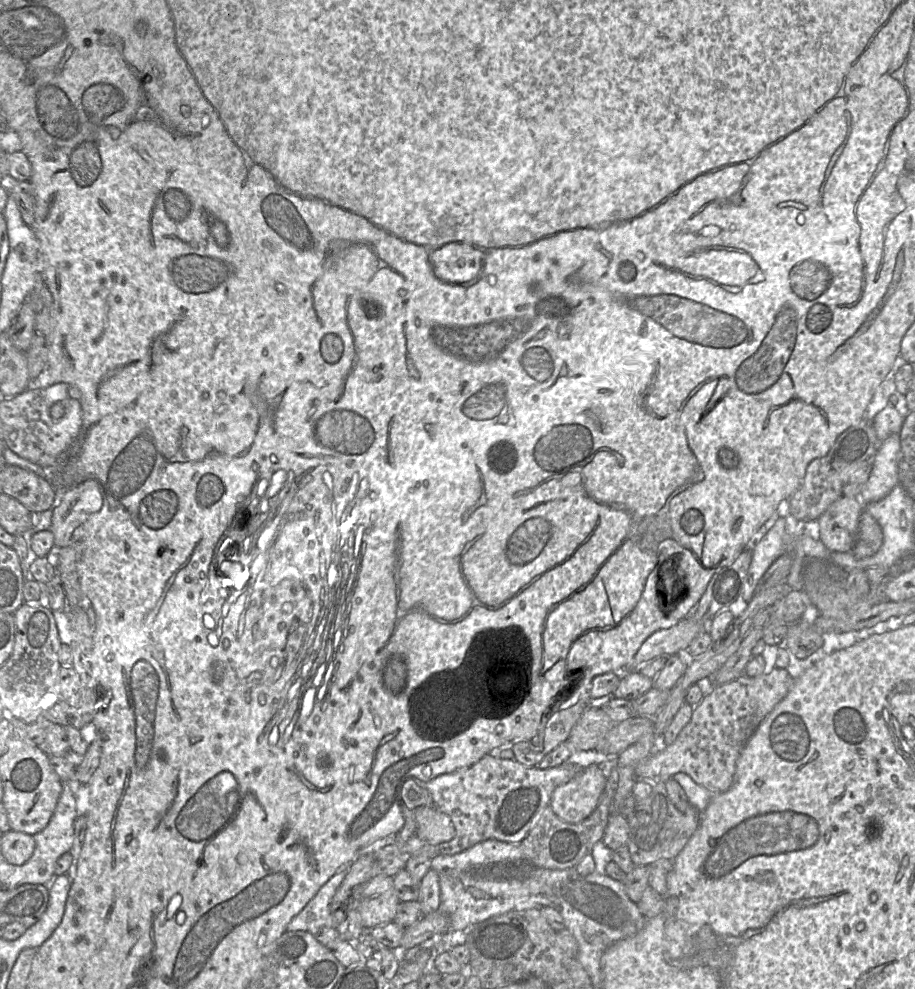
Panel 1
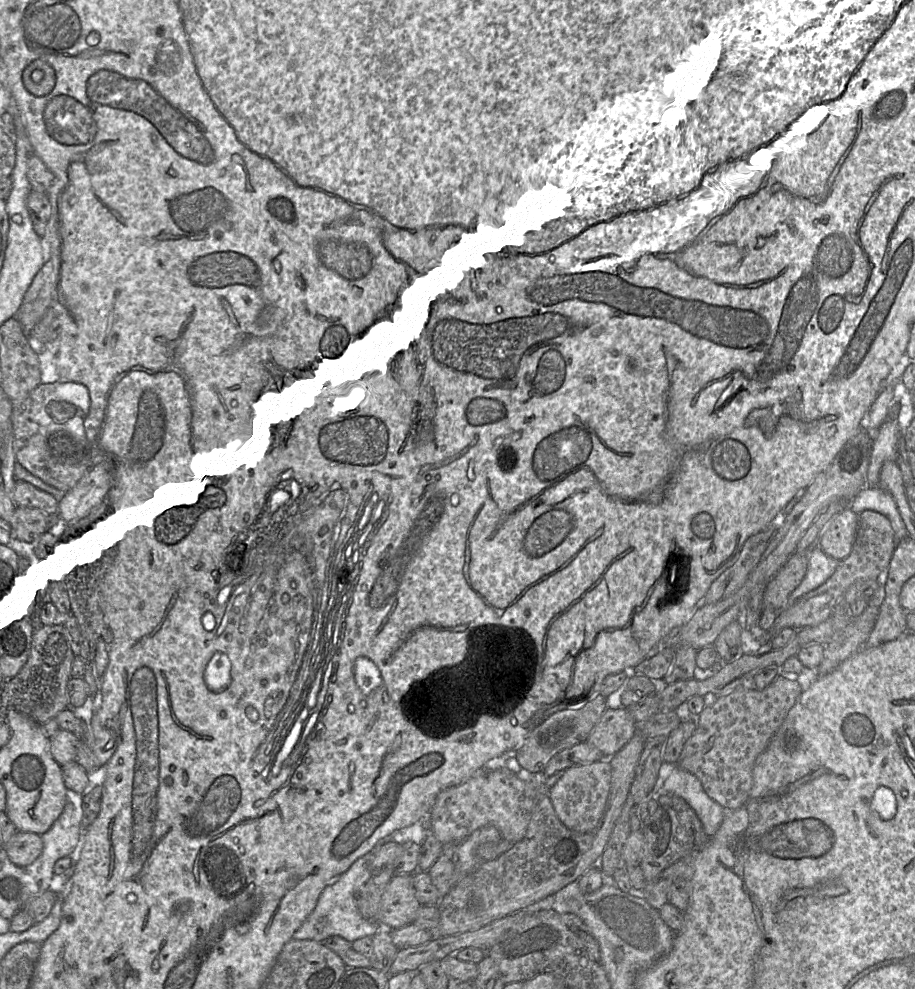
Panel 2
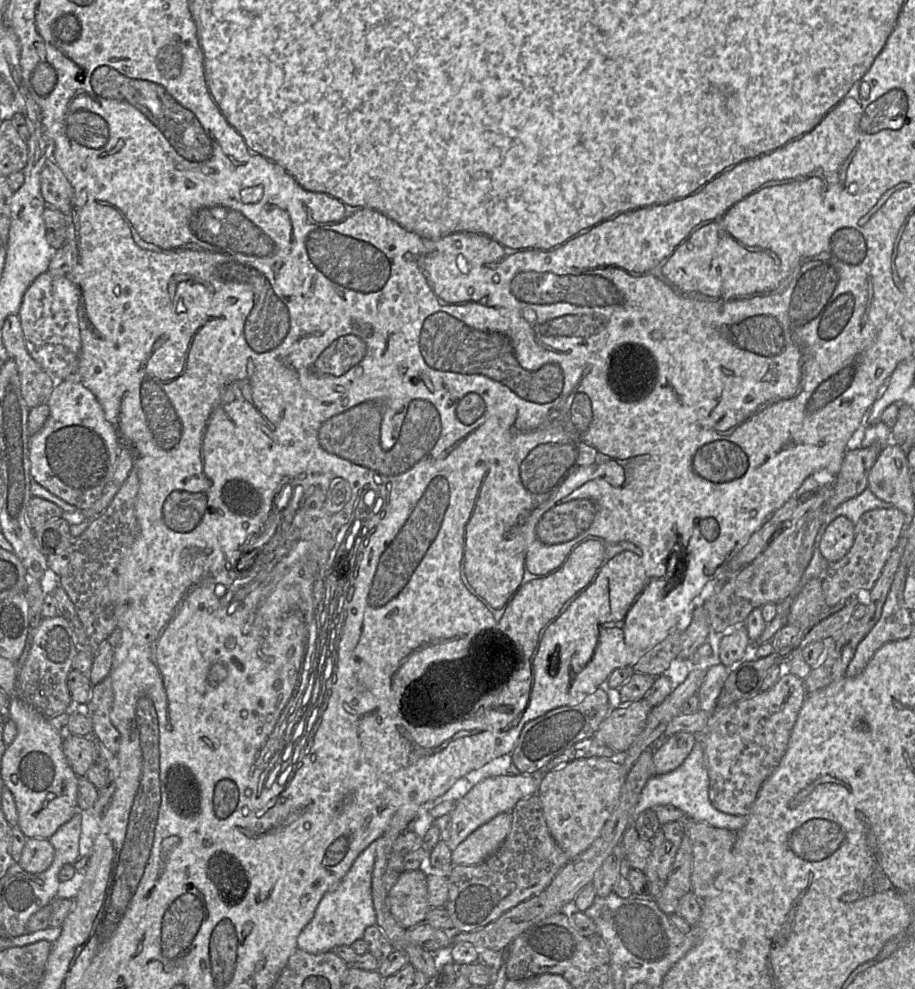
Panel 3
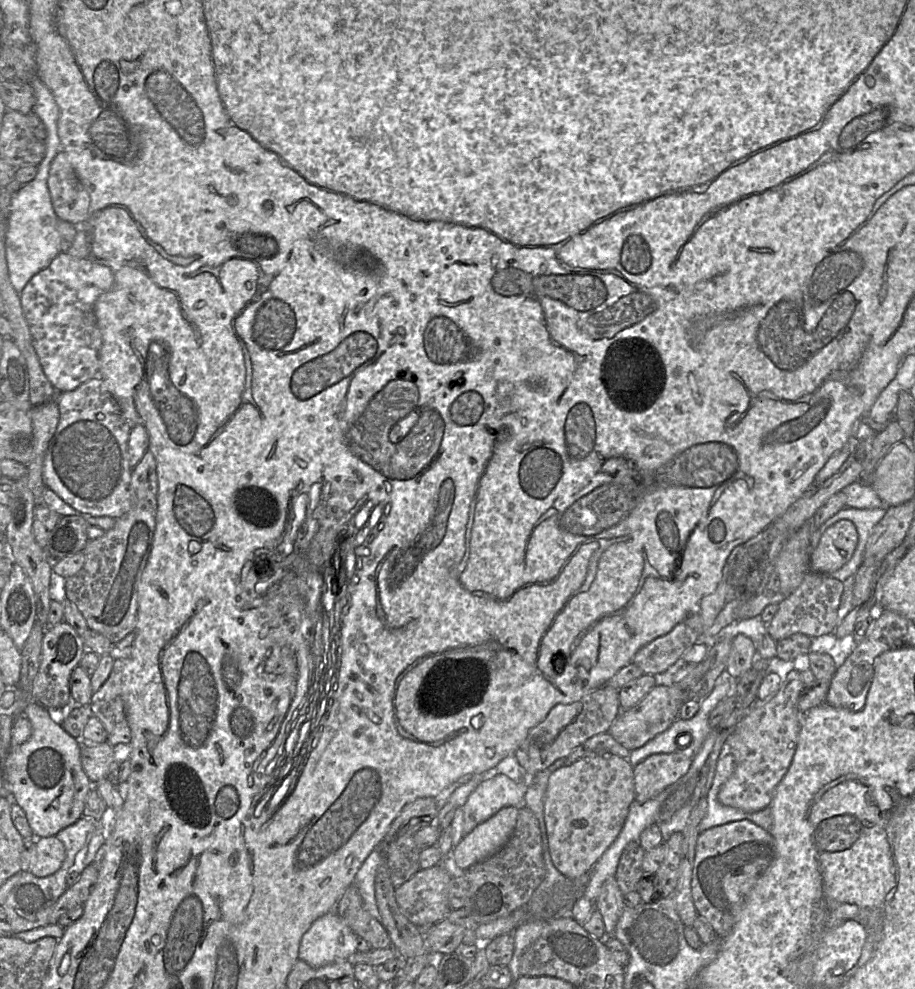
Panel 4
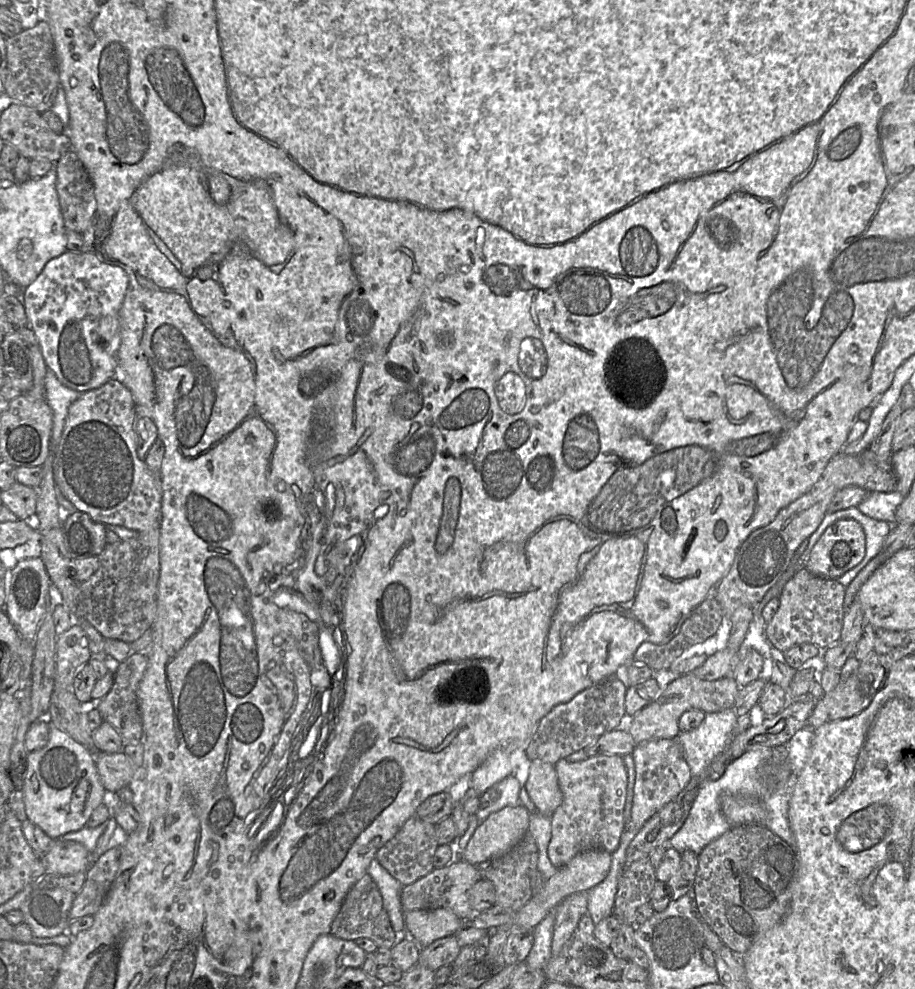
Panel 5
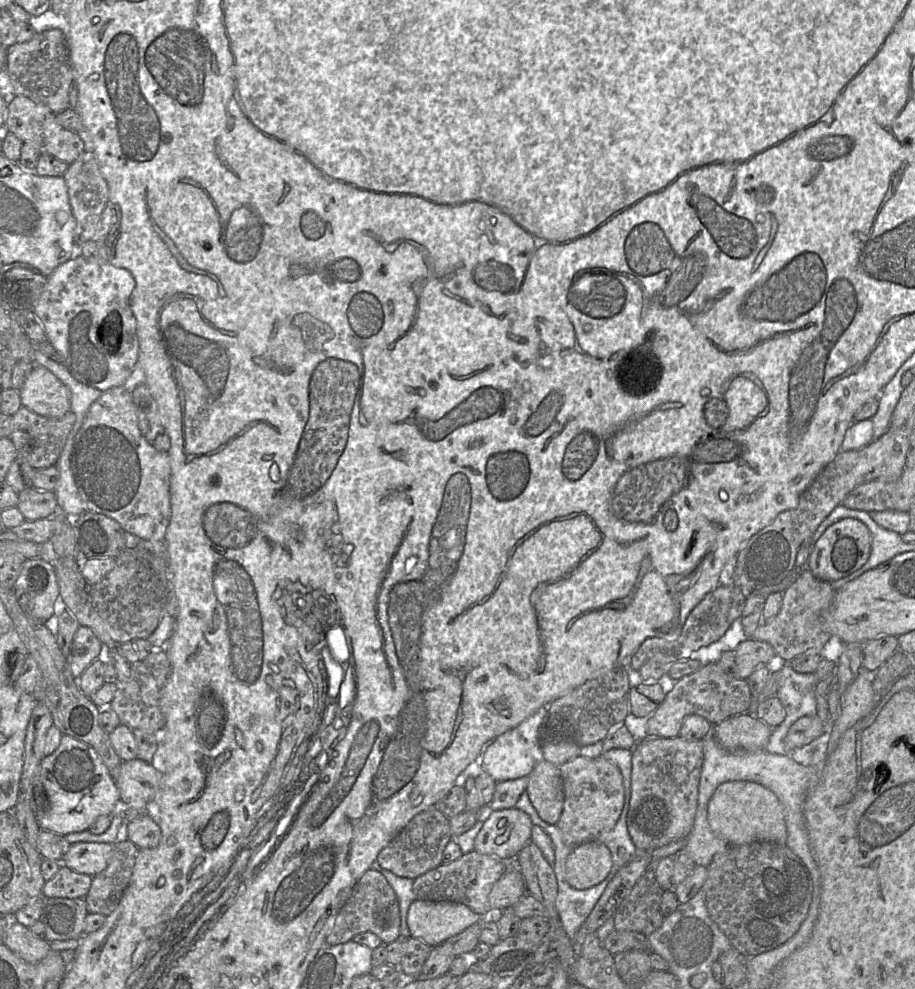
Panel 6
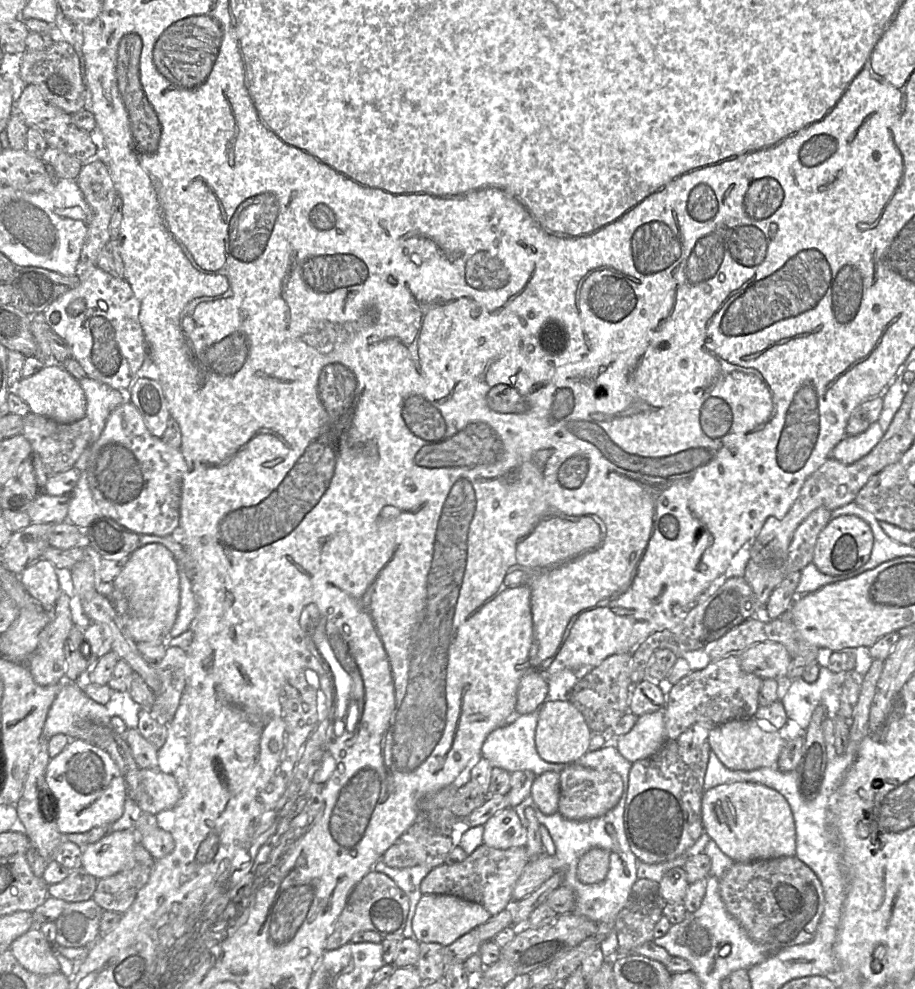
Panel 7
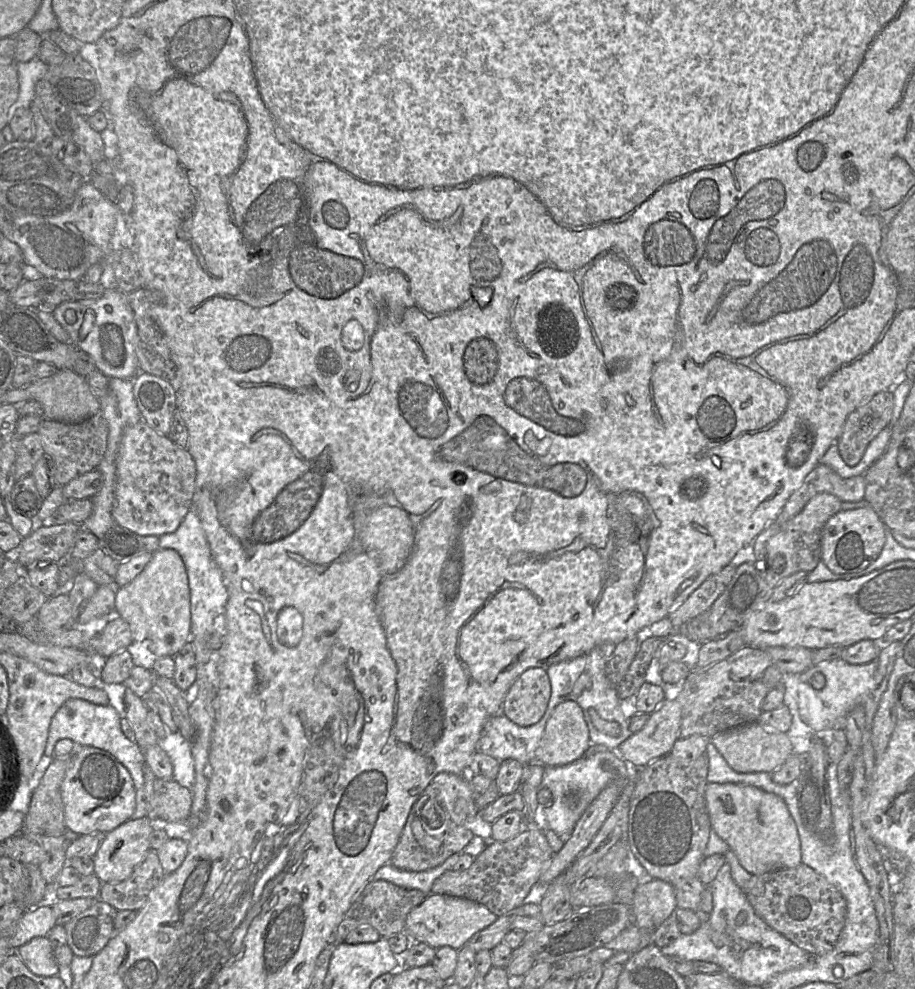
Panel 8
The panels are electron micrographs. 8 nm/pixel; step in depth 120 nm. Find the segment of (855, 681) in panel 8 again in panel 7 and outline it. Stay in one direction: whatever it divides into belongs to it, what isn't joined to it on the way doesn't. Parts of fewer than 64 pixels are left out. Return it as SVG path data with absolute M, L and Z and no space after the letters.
M820 666L818 679L813 683L806 682L802 677L792 679L792 684L781 702L788 718L799 723L803 729L807 729L815 708L823 704L827 708L826 717L833 717L839 711L839 696L845 680L846 672L833 672L826 666Z

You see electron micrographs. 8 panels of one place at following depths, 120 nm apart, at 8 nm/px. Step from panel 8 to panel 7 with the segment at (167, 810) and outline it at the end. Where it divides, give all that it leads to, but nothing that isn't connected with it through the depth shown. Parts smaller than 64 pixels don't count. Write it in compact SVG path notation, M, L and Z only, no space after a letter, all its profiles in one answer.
M142 768L139 771L137 801L142 812L158 814L173 809L181 798L181 790L176 779L159 769Z

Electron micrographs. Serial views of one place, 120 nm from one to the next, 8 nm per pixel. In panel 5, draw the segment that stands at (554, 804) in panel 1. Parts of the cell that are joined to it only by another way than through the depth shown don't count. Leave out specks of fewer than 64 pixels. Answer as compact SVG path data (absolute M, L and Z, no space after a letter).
M599 755L577 762L561 759L554 766L563 802L550 817L552 836L548 857L551 863L561 868L578 853L592 849L613 853L625 830L628 775L622 756Z

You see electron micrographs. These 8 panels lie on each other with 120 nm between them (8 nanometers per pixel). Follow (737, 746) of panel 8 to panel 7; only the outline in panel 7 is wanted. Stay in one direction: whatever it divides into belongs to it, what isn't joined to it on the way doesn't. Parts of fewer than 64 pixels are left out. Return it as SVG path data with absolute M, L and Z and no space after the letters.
M755 717L733 719L713 726L707 740L710 749L727 768L750 771L761 767L771 767L777 763L785 740L775 730L776 728L769 722L757 720Z

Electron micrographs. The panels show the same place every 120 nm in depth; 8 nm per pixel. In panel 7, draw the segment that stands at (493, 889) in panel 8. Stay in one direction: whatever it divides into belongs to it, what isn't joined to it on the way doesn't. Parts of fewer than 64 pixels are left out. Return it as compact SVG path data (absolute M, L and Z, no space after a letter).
M482 844L460 863L433 868L420 884L421 893L453 895L480 904L491 915L497 915L512 903L515 884L530 860L525 846L497 849Z

